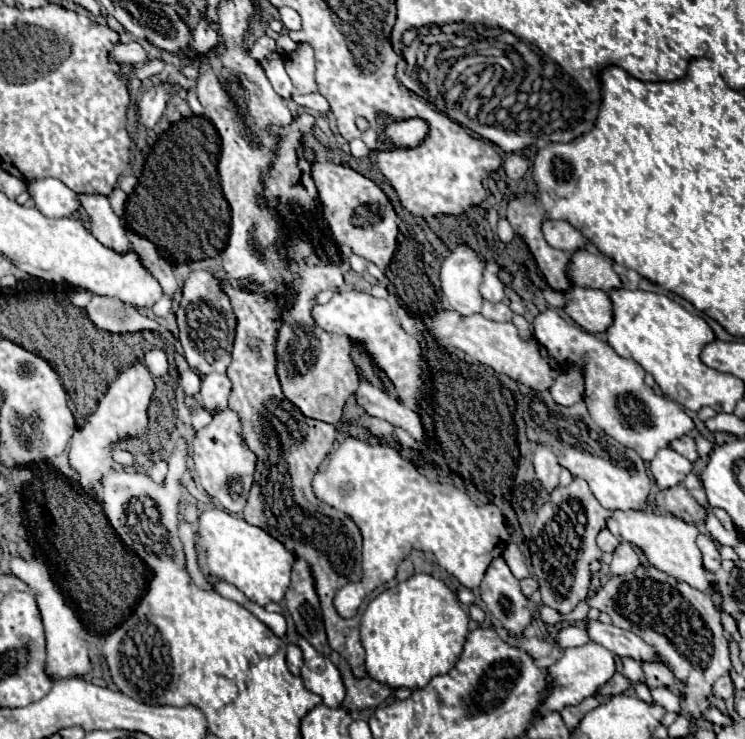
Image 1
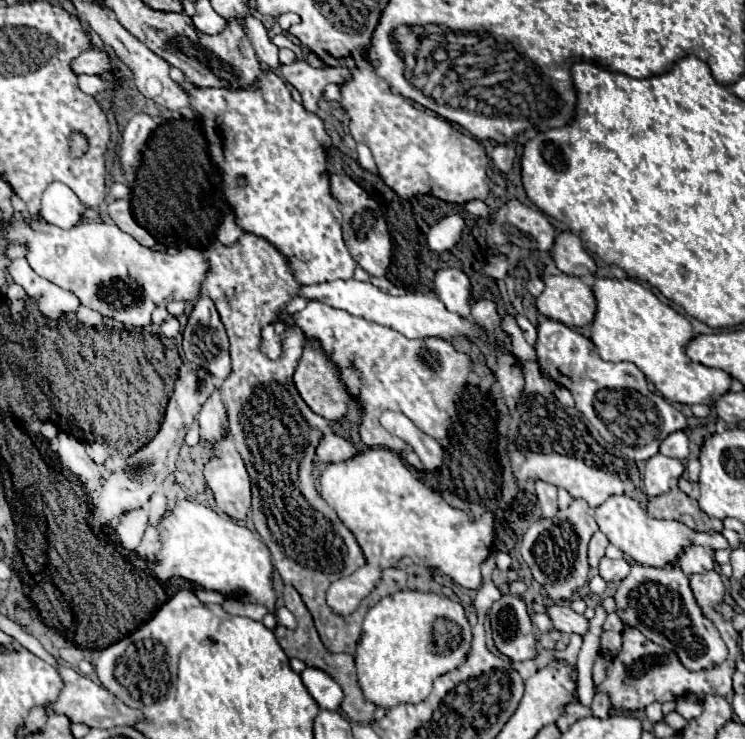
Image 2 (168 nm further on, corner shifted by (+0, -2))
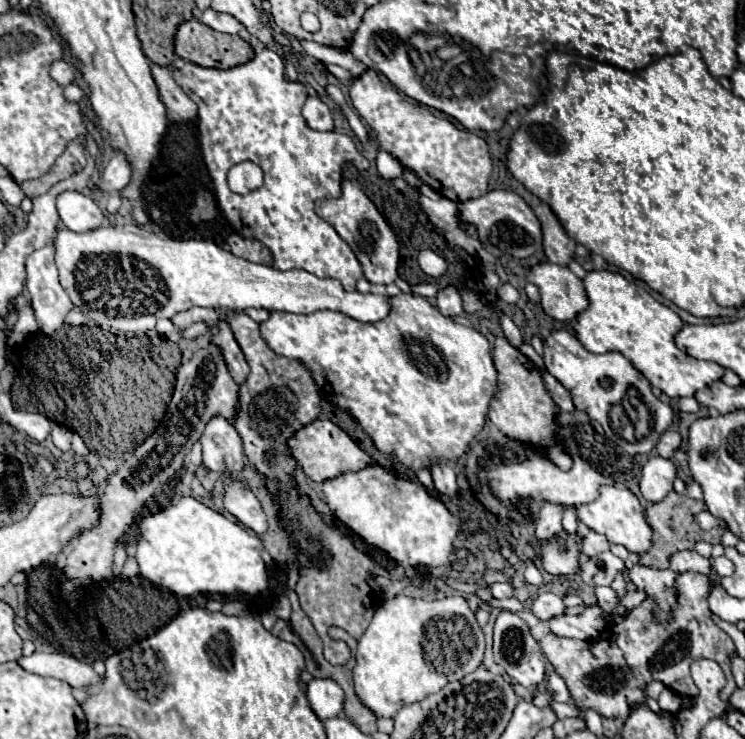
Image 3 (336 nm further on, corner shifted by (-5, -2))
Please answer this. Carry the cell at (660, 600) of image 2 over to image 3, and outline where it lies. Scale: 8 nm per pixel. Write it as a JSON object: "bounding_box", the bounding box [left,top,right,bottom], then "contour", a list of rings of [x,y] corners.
{"bounding_box":[629,564,677,620],"contour":[[[635,564],[629,570],[629,578],[635,582],[637,590],[645,590],[647,596],[653,596],[657,600],[655,616],[659,620],[665,620],[675,602],[673,582],[675,582],[677,574],[673,570],[653,570],[653,568]]]}

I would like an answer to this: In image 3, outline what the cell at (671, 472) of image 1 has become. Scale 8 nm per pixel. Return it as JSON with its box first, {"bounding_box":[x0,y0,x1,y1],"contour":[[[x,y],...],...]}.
{"bounding_box":[639,456,677,504],"contour":[[[651,456],[643,466],[641,480],[639,480],[643,498],[651,504],[661,502],[673,490],[675,478],[677,478],[677,468],[671,460],[661,456]]]}

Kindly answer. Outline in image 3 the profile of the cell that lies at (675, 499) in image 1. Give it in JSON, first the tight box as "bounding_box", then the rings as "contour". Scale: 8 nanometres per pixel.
{"bounding_box":[639,492,703,568],"contour":[[[669,492],[665,500],[649,504],[645,510],[645,520],[653,530],[653,546],[649,552],[639,556],[639,562],[649,568],[669,568],[669,556],[679,550],[691,550],[695,542],[703,538],[703,530],[693,522],[693,514],[701,512],[703,504],[677,492]]]}

